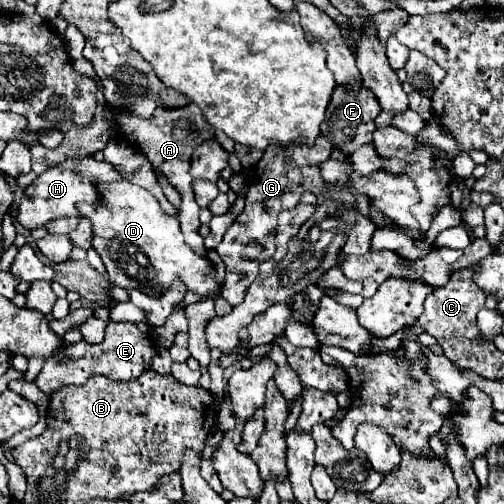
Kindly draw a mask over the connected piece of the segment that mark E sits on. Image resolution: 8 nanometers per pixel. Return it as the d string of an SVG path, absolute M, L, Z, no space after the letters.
M108 321L106 339L102 343L90 345L86 341L80 341L80 343L68 347L68 357L72 357L72 361L66 361L66 363L64 361L62 363L60 361L46 361L42 371L34 379L34 383L40 391L50 395L64 385L84 385L86 379L92 375L106 375L106 377L128 381L128 379L136 379L140 373L144 373L148 369L148 363L150 363L154 353L156 353L154 339L150 335L142 333L134 323Z

